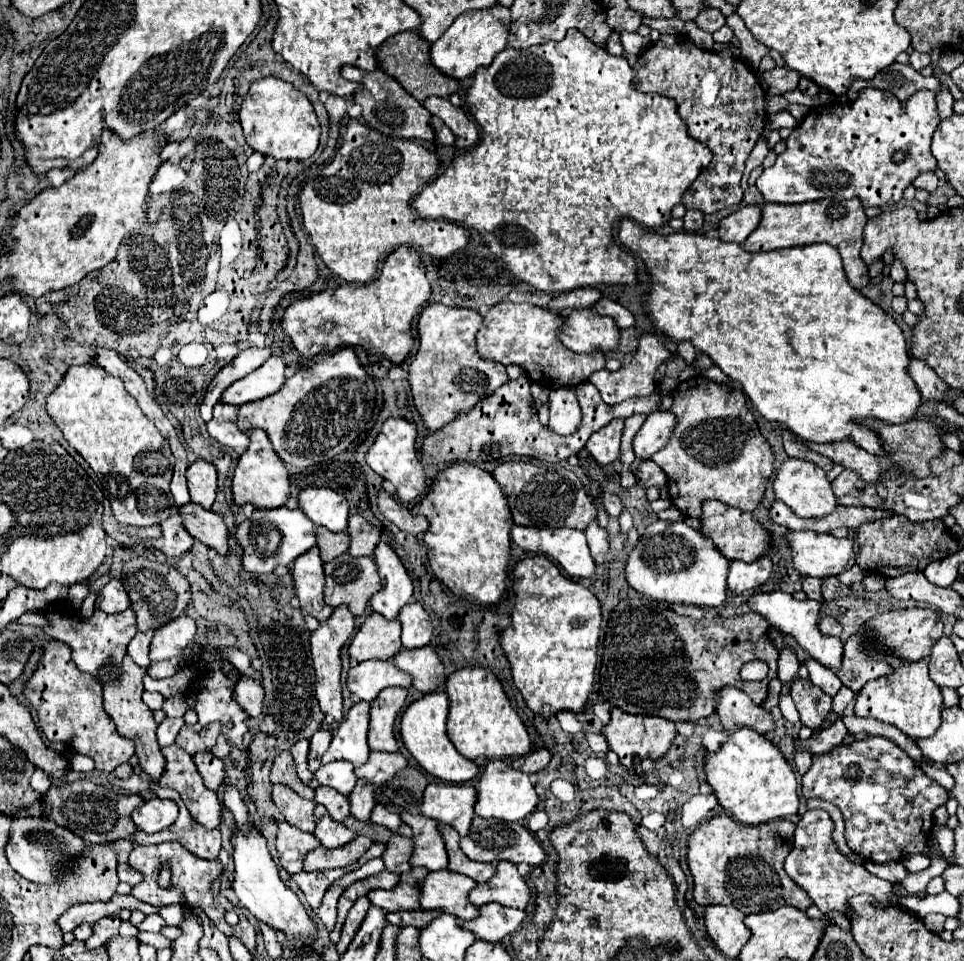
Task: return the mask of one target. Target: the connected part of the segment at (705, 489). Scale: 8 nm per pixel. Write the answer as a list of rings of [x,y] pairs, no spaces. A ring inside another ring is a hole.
[[[694,375],[692,379],[680,383],[674,391],[672,413],[676,415],[678,425],[668,441],[668,445],[652,455],[652,461],[666,473],[668,477],[668,493],[672,503],[690,517],[700,517],[702,503],[708,499],[718,499],[726,505],[732,505],[742,511],[754,511],[760,503],[766,483],[774,469],[774,453],[768,441],[760,435],[756,419],[752,411],[746,407],[744,393],[740,389],[732,389],[730,385],[718,385],[702,375]]]

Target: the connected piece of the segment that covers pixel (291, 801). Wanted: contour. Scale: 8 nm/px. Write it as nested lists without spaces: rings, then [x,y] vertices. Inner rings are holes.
[[[274,785],[272,787],[272,801],[280,809],[280,813],[286,817],[286,821],[302,831],[314,829],[314,817],[312,811],[316,807],[314,801],[298,797],[290,787],[286,785]]]

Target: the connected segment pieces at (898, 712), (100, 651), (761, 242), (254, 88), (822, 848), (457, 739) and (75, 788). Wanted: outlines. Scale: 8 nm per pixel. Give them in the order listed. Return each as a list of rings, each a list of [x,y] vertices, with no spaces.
[[[890,653],[886,661],[892,665],[892,673],[888,677],[870,681],[862,687],[862,691],[856,697],[856,715],[874,717],[882,723],[894,725],[912,739],[932,737],[932,733],[940,725],[942,693],[940,687],[928,677],[928,659],[906,663],[900,657]]]
[[[66,601],[62,603],[56,603],[52,607],[48,607],[46,611],[40,611],[48,621],[50,625],[44,627],[42,631],[46,635],[50,635],[52,639],[56,641],[62,641],[66,643],[70,649],[72,649],[72,661],[76,663],[76,667],[82,671],[82,673],[90,673],[94,675],[98,681],[100,681],[100,675],[104,673],[104,669],[112,669],[114,673],[120,671],[120,663],[126,655],[126,647],[130,643],[130,639],[136,635],[136,621],[134,621],[134,611],[132,609],[126,609],[122,613],[102,613],[100,609],[94,611],[94,617],[84,621],[78,613],[74,613]]]
[[[818,199],[798,205],[782,205],[782,203],[764,203],[762,205],[762,219],[758,227],[750,233],[744,243],[746,251],[774,251],[784,247],[802,247],[812,243],[828,243],[840,251],[844,271],[848,283],[854,289],[862,289],[868,285],[868,267],[860,259],[862,249],[862,229],[868,217],[864,215],[864,207],[858,199]]]
[[[262,77],[250,85],[240,107],[240,125],[244,129],[246,143],[254,151],[274,159],[302,161],[312,157],[318,149],[320,125],[312,103],[302,91],[294,89],[290,83],[278,77]]]
[[[822,809],[806,811],[802,815],[802,819],[796,823],[796,831],[794,831],[794,839],[792,839],[792,851],[784,861],[786,873],[812,897],[814,905],[822,913],[830,913],[830,911],[846,913],[848,911],[846,901],[852,895],[860,895],[860,893],[874,895],[878,905],[882,905],[882,907],[890,905],[888,897],[892,895],[892,883],[874,877],[862,865],[854,865],[842,853],[838,853],[838,849],[830,837],[832,827],[834,827],[834,823],[826,811],[822,811]]]
[[[464,667],[454,671],[446,681],[446,695],[450,699],[450,713],[446,721],[448,739],[456,751],[466,759],[500,759],[522,757],[530,751],[530,737],[518,713],[512,709],[502,691],[500,681],[490,669]]]
[[[88,779],[62,781],[58,785],[52,785],[46,791],[44,801],[50,803],[50,807],[52,807],[50,819],[56,825],[70,829],[74,835],[82,837],[88,843],[112,843],[118,839],[130,839],[130,835],[136,829],[136,825],[132,825],[130,815],[138,805],[144,803],[144,799],[140,795],[118,793],[110,787],[96,785]]]

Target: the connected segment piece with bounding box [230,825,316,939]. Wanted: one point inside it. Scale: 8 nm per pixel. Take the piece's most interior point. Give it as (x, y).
(256, 882)

